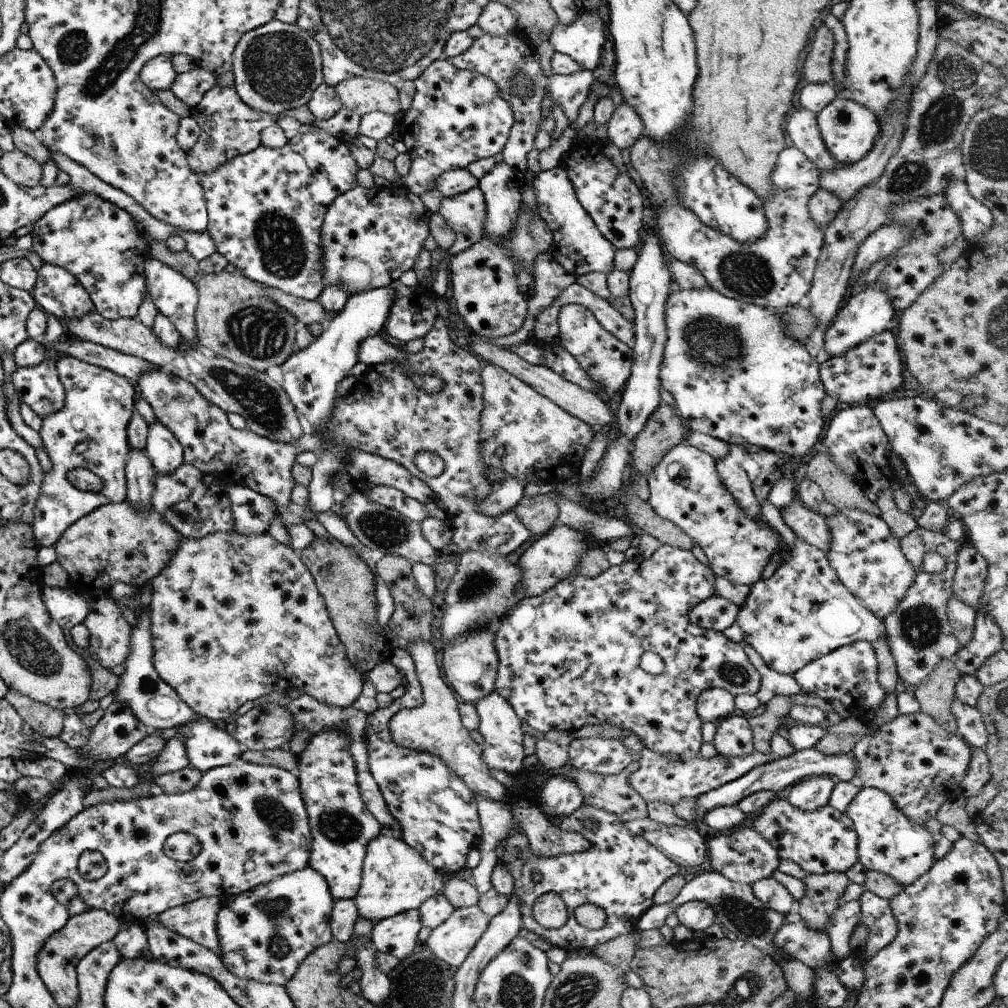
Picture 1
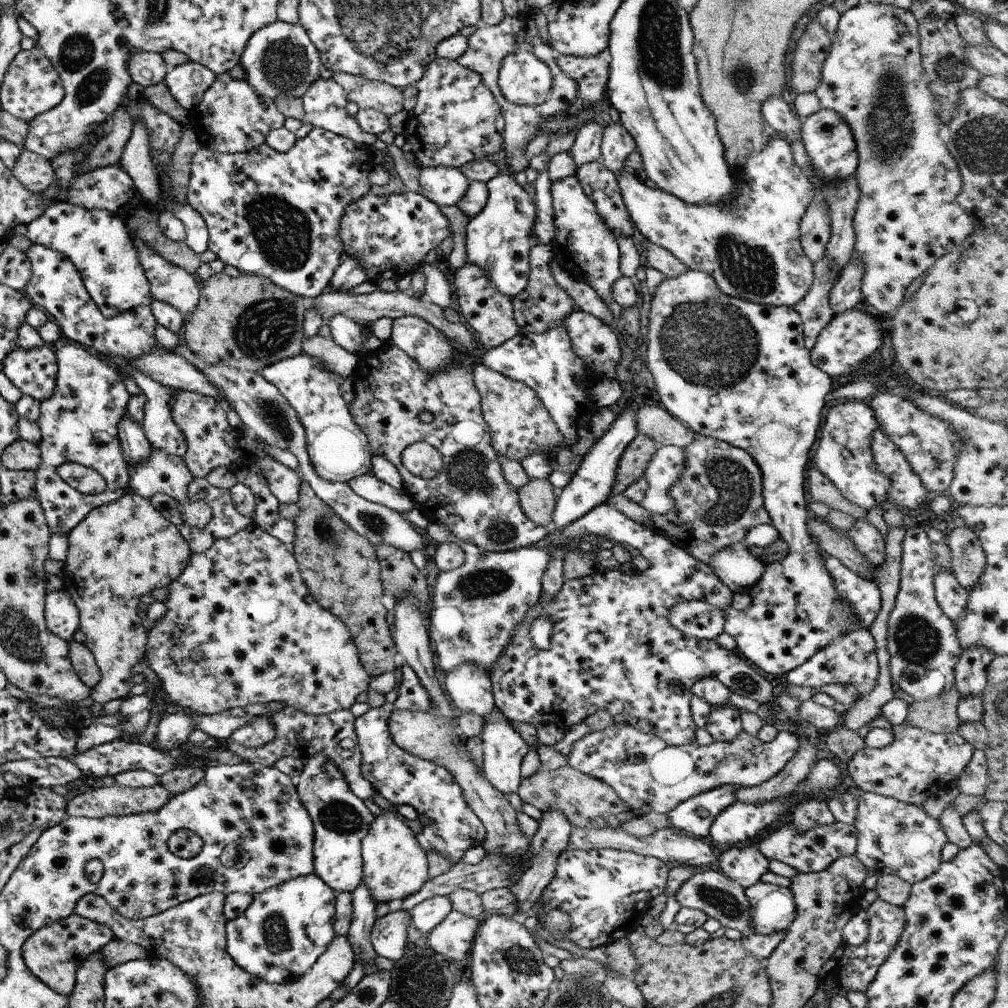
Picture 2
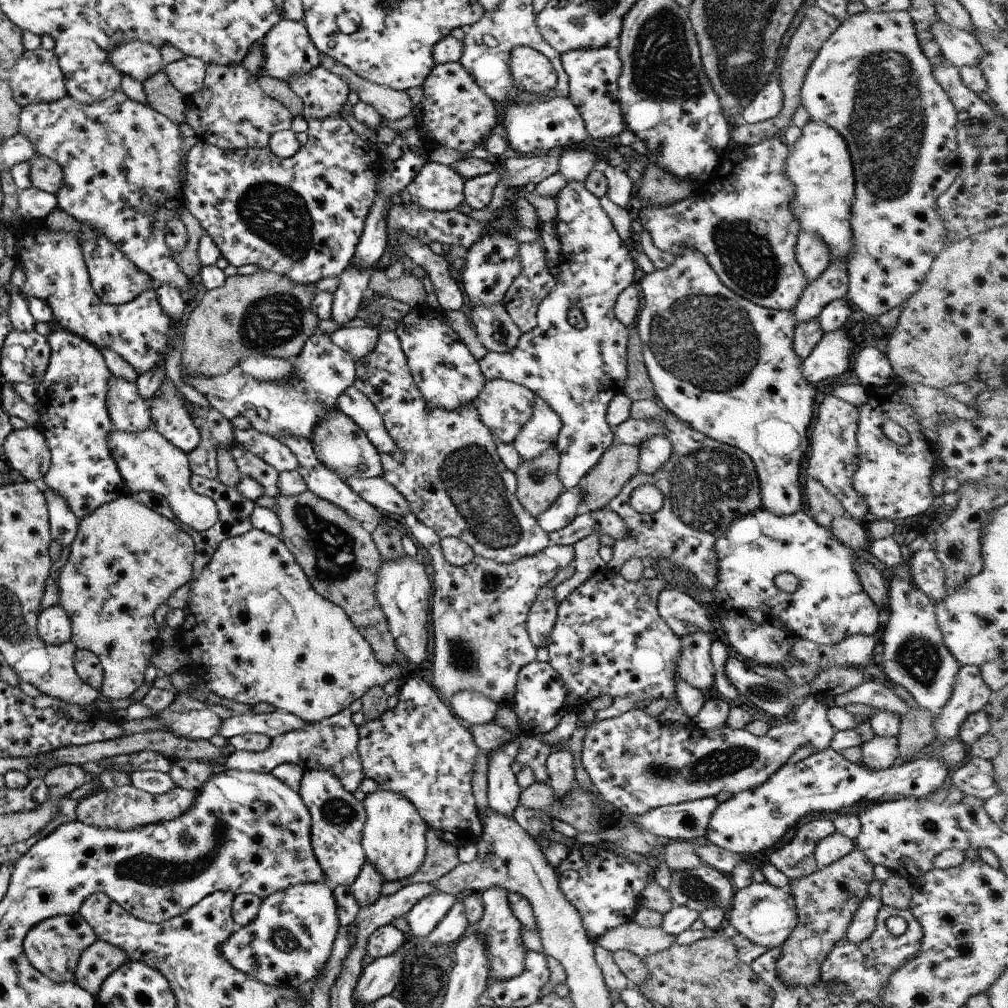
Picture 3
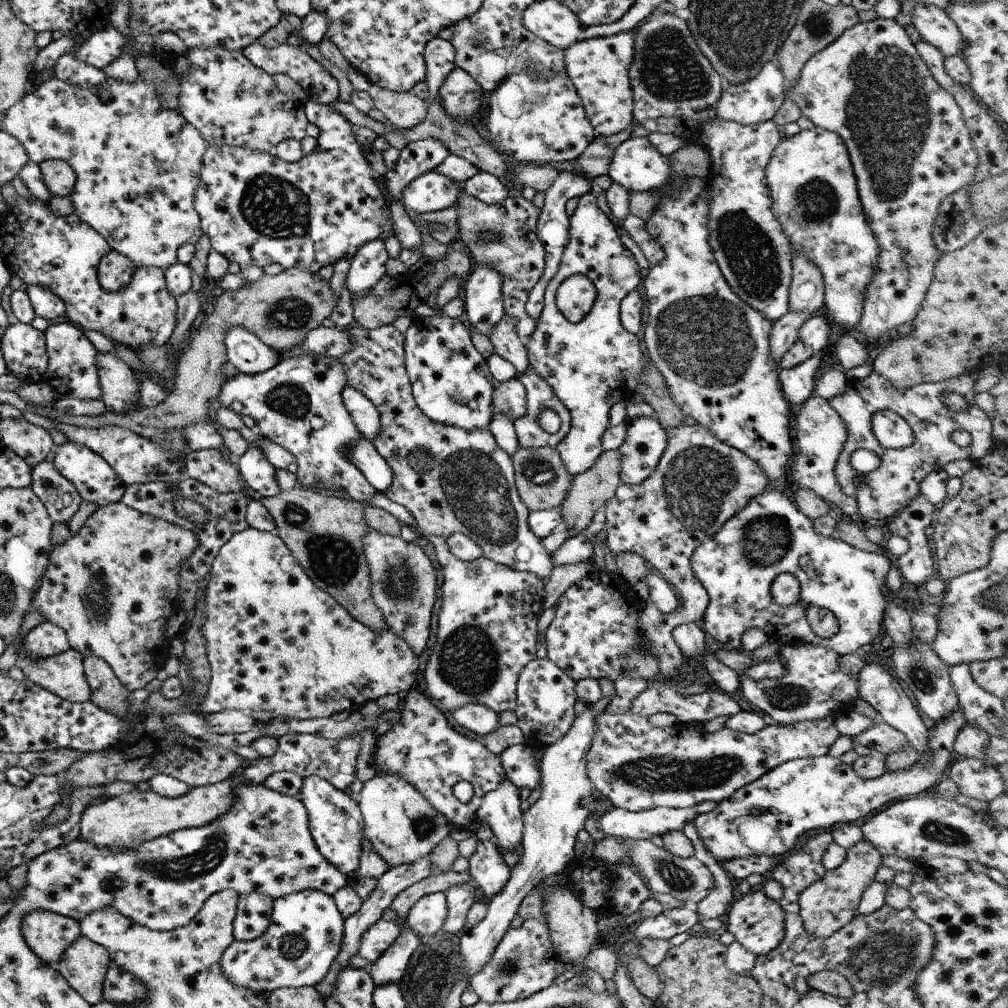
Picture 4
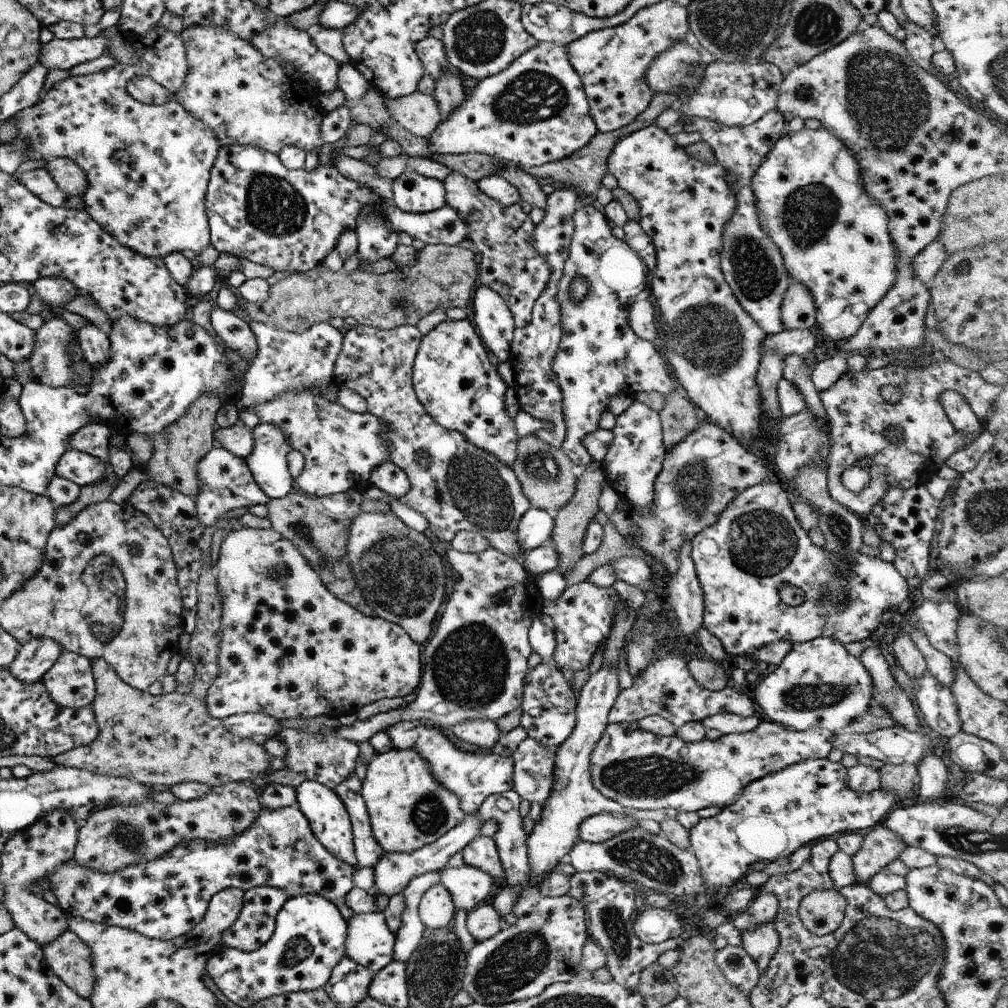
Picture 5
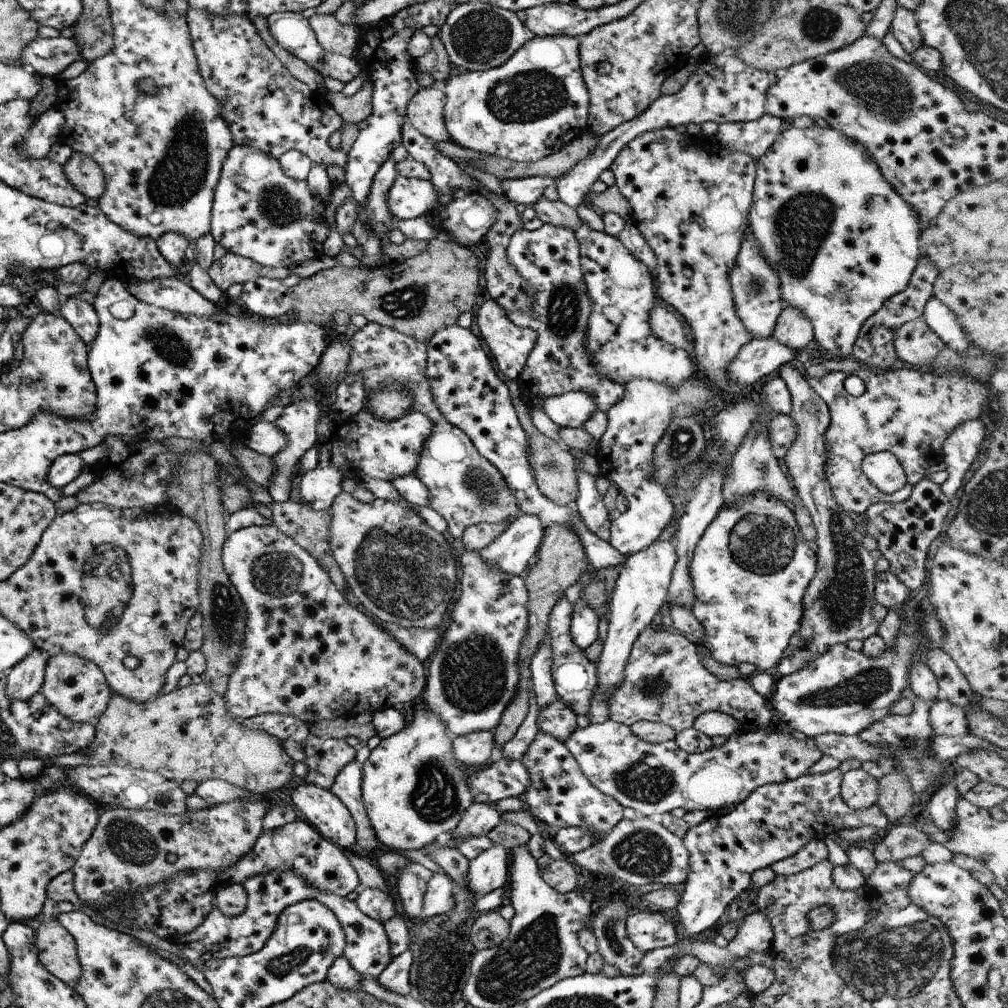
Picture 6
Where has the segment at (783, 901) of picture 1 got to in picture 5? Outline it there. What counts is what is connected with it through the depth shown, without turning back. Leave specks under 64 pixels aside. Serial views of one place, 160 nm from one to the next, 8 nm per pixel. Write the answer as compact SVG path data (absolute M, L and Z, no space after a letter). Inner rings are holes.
M765 922L763 926L743 930L741 934L741 947L746 954L755 962L760 973L765 972L769 966L771 956L776 952L778 936L773 930L772 922Z

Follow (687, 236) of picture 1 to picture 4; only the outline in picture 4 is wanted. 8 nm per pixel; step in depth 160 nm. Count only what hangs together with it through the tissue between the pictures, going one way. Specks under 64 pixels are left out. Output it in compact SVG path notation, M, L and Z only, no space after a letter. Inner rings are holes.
M716 117L705 120L700 130L701 146L710 157L709 172L704 180L709 192L708 242L714 262L733 294L763 314L763 318L775 322L788 313L793 254L789 240L769 208L769 188L763 182L763 170L780 142L777 128L772 119L739 125Z

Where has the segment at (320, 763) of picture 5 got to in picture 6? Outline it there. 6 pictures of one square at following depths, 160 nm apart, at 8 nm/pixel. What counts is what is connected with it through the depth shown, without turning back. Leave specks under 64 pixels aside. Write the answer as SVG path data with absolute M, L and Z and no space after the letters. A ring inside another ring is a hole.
M310 736L301 740L305 756L303 763L307 774L302 778L307 784L328 790L334 782L337 772L354 760L356 748L351 748L343 739L321 739Z

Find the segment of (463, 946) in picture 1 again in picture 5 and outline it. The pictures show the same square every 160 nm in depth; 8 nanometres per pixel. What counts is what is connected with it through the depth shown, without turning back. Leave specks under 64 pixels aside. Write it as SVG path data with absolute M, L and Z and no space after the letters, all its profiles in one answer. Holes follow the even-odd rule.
M468 865L444 867L439 871L440 884L449 892L454 913L463 910L467 914L488 901L497 886L489 874Z

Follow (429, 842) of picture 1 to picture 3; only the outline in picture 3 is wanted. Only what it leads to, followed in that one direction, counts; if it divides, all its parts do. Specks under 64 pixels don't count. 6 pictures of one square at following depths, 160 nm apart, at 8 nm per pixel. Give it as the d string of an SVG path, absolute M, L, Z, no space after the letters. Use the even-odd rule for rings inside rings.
M405 678L398 688L398 700L392 709L385 709L379 717L357 725L356 749L364 778L373 780L381 791L391 791L410 802L418 815L443 842L456 849L476 845L482 833L482 822L471 795L471 765L479 749L466 726L451 712L446 701L423 678Z

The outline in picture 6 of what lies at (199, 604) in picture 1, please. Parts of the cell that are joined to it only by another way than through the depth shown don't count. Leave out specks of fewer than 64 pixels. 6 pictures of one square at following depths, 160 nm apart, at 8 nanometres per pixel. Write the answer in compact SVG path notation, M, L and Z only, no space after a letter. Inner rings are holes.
M249 526L249 528L241 528L235 530L232 534L228 534L223 542L220 551L221 563L229 582L233 584L233 588L237 590L237 595L241 598L241 604L245 606L245 632L243 632L243 642L241 642L241 654L239 654L239 662L235 666L235 670L227 680L227 688L225 694L222 695L225 700L225 708L229 712L231 718L247 719L256 715L266 713L278 713L299 718L302 722L313 723L317 720L335 720L339 717L354 718L357 714L368 712L375 713L383 708L391 708L394 704L405 703L417 698L425 686L425 665L417 662L415 656L411 656L407 650L399 646L399 642L395 642L388 632L385 632L381 626L374 624L373 618L369 614L359 612L353 608L345 597L327 576L327 572L321 569L321 566L315 562L303 548L300 548L289 538L285 536L281 530L277 530L275 526Z

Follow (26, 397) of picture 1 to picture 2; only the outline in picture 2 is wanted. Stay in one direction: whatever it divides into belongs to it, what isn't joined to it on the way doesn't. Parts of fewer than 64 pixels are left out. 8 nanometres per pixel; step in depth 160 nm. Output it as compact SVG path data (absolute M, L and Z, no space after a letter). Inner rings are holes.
M45 344L34 349L11 348L2 366L3 374L15 388L20 390L21 395L34 398L39 402L47 400L52 395L57 369L56 356L53 351L47 349Z

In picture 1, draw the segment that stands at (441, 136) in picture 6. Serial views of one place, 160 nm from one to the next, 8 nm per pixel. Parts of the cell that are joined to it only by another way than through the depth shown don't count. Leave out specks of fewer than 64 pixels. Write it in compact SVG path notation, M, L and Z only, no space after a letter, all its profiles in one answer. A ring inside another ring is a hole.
M353 77L338 82L332 89L342 107L360 117L373 111L381 111L388 115L400 111L398 89L383 81L369 77Z

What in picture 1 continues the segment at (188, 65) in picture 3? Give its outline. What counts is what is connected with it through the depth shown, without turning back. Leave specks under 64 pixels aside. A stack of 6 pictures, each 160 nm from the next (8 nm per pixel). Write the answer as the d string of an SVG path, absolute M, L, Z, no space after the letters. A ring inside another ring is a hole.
M196 66L188 72L177 73L169 90L192 109L203 98L203 94L214 87L215 78L209 71Z

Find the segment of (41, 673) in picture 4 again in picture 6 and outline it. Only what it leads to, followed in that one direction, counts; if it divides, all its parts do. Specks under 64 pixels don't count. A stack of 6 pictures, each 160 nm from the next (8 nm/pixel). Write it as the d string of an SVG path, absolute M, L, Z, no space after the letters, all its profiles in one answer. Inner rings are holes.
M66 653L48 656L39 692L45 698L45 702L53 706L59 715L77 724L93 724L96 718L101 716L101 712L107 708L107 702L111 696L111 690L103 674L93 662Z

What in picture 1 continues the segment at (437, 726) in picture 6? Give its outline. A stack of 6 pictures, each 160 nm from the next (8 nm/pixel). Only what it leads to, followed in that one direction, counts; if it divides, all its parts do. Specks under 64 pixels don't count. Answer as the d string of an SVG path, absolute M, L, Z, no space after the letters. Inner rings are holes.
M377 835L366 846L360 885L352 901L356 906L358 918L369 920L373 926L381 919L387 919L409 909L418 909L426 898L440 892L443 882L441 872L434 869L402 839Z

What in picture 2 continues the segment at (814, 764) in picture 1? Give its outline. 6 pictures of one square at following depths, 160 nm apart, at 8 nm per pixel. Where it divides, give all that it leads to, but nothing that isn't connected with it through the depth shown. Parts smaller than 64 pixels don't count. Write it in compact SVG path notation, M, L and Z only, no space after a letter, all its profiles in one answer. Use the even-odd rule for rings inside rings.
M737 785L718 786L680 802L667 813L669 827L693 837L707 836L713 818L737 801L737 789Z

